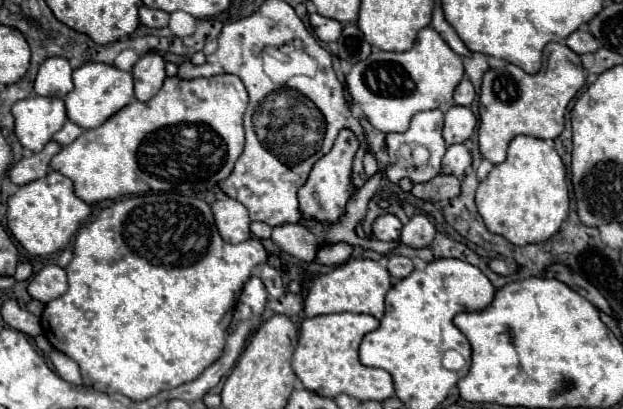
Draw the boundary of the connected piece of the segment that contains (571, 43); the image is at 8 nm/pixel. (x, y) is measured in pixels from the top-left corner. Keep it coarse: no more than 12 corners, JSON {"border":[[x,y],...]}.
{"border":[[575,31],[567,47],[579,55],[595,53],[599,43],[589,31]]}

